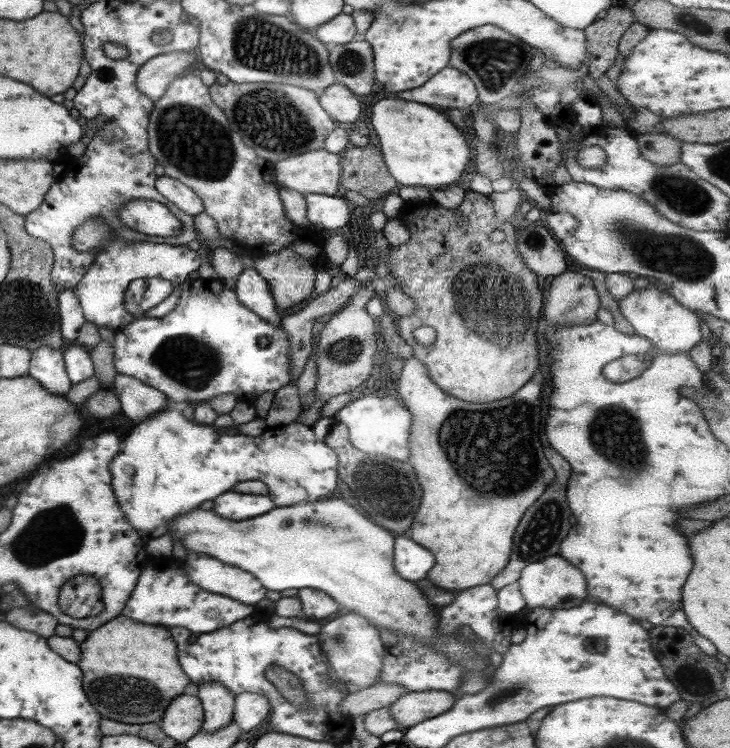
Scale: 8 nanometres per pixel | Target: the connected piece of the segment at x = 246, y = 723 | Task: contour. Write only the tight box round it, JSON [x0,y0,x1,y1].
[232,692,269,732]

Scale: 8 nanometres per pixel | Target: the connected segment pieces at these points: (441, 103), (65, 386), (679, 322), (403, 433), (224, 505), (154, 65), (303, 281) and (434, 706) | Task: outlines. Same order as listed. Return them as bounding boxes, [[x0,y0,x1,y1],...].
[[395,66,478,108],[27,348,71,396],[617,287,702,353],[333,394,411,462],[213,491,274,520],[137,49,198,101],[253,248,315,310],[389,690,456,729]]

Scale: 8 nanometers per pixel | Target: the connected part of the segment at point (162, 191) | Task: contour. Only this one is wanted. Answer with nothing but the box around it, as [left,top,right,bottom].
[154,177,203,216]

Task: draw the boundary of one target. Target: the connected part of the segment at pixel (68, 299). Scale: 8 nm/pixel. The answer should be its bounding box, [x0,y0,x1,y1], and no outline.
[57,290,86,342]

